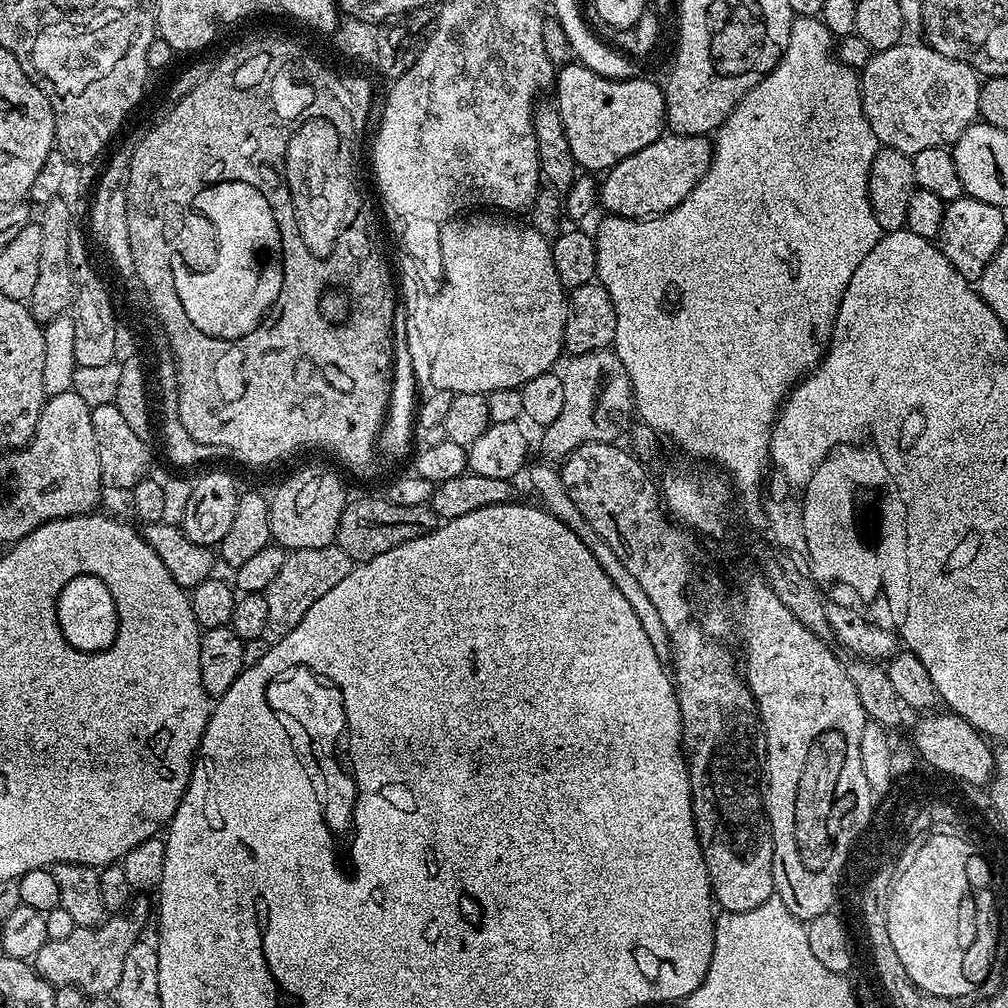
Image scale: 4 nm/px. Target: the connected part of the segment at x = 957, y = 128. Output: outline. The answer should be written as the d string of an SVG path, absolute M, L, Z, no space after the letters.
M901 42L892 48L872 54L859 73L860 97L866 118L885 148L893 148L913 157L918 150L948 148L956 139L977 123L980 115L981 77L966 62L946 58L924 42Z

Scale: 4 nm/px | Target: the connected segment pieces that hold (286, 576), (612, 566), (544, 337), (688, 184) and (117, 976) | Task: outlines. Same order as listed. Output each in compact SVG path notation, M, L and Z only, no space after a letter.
M335 543L321 548L298 548L289 551L286 562L282 562L282 571L274 577L274 582L270 582L264 592L268 632L276 638L290 634L290 630L294 630L294 626L302 622L306 610L310 610L310 606L314 606L314 602L322 598L322 594L334 590L334 586L338 586L342 578L353 575L353 572L354 561Z
M539 463L540 464L534 466L532 464L529 467L529 470L531 470L528 474L530 482L540 498L540 500L538 500L539 505L544 511L551 514L552 517L558 518L564 526L570 527L570 530L581 539L582 544L590 550L594 555L594 559L598 561L598 566L601 566L602 570L609 575L614 586L621 591L622 596L626 598L634 608L634 612L640 616L642 628L647 631L647 637L650 638L651 645L659 651L669 651L671 649L669 635L666 634L666 628L662 623L662 618L659 617L658 610L654 607L654 602L650 601L650 598L647 597L642 586L639 585L634 574L631 574L630 570L618 561L618 556L614 554L614 550L611 550L601 535L594 530L594 526L591 526L589 520L583 517L582 512L578 510L578 506L575 506L574 502L571 501L570 496L566 493L565 484L561 480L559 471L549 463Z
M468 214L463 218L445 220L443 224L439 225L440 253L444 267L442 280L443 283L450 286L452 297L454 297L452 316L448 316L448 336L444 336L444 344L440 344L440 353L436 355L436 372L432 372L432 376L436 376L436 389L441 392L489 394L492 391L506 390L507 388L520 389L523 384L530 382L530 378L538 378L538 374L553 371L557 367L555 364L560 352L565 351L564 330L568 317L569 297L558 278L558 270L554 270L554 258L549 237L538 234L538 230L534 230L527 223L515 224L512 220L515 219L501 218L496 214Z
M662 134L650 146L622 158L613 168L603 173L598 188L598 200L604 204L604 212L613 216L625 216L628 220L643 220L658 216L678 206L698 186L712 161L714 144L708 136L678 136Z
M138 898L131 901L130 907L119 913L112 914L94 928L76 928L66 938L48 940L42 950L34 958L34 967L40 977L46 983L56 988L74 986L82 990L84 995L91 998L93 996L112 996L116 991L118 982L122 982L122 965L126 963L126 954L130 951L130 946L134 946L136 941L141 939L144 923L148 920L148 904Z

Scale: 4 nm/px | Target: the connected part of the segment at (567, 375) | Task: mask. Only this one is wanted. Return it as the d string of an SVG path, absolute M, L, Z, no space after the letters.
M599 348L581 356L572 356L562 371L564 401L558 418L543 429L540 452L545 461L562 462L578 446L590 442L610 444L619 441L620 431L629 425L634 416L634 401L630 376L615 351Z

